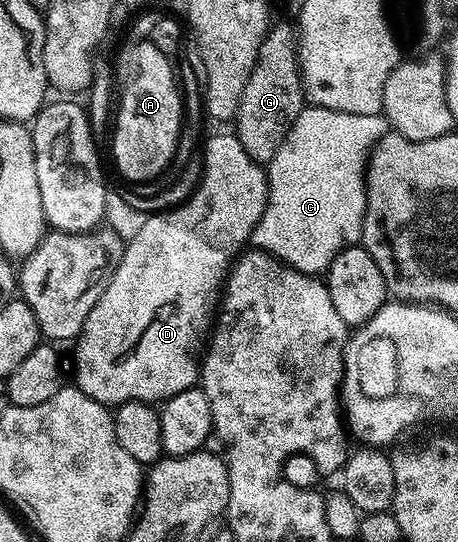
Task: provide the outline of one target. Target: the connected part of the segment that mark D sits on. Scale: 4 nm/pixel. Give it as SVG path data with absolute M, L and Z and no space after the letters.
M237 134L214 135L207 143L205 140L200 162L202 184L178 206L147 214L138 232L123 246L120 261L73 344L73 382L85 395L111 409L128 401L161 405L199 382L200 352L211 334L226 276L232 261L250 243L250 234L266 208L270 188L267 168L244 153Z

